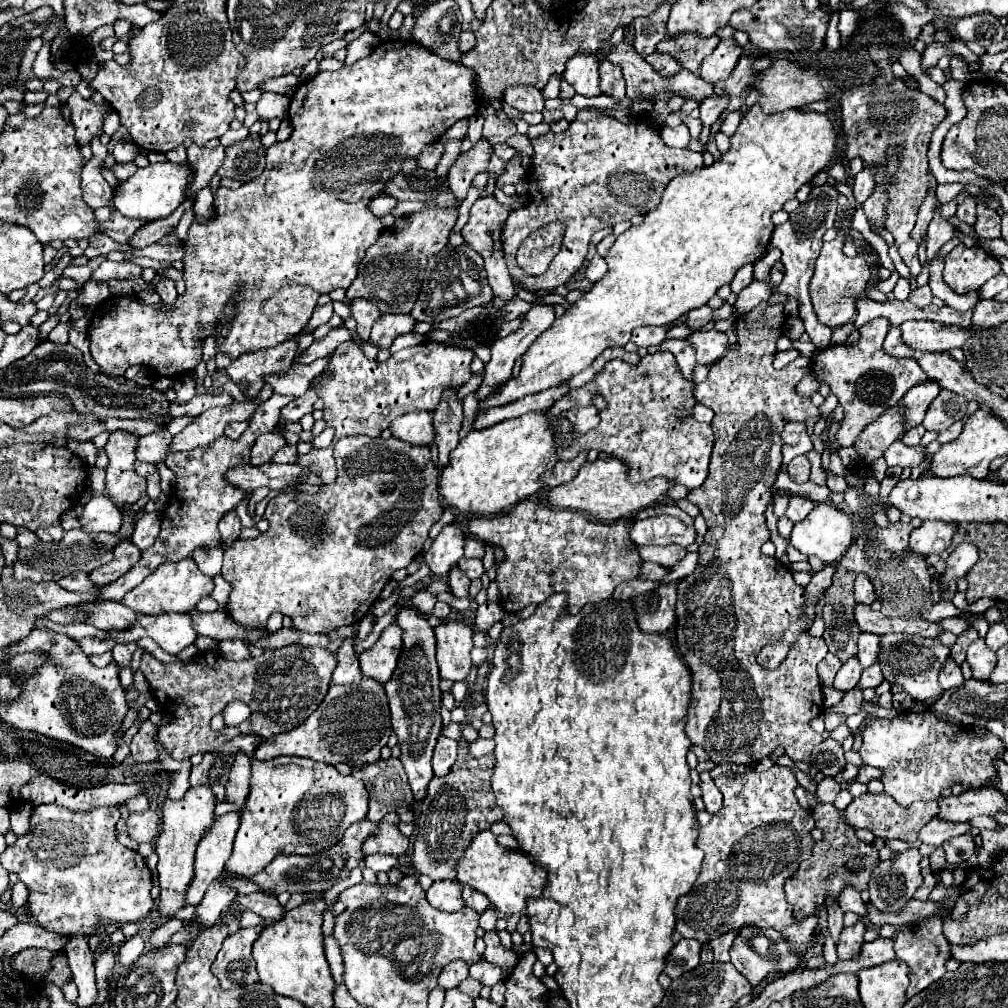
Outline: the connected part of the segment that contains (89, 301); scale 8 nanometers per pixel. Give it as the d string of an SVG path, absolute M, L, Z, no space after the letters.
M88 280L86 284L84 284L84 288L82 288L82 302L86 304L86 306L90 306L90 308L96 308L96 306L100 306L104 300L108 300L112 296L112 290L108 288L108 284L106 282L92 282L92 280Z

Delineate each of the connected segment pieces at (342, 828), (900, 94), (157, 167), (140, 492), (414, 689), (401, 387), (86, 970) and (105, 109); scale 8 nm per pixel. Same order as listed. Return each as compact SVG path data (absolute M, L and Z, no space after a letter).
M278 756L276 760L252 762L250 796L242 812L234 850L226 870L250 880L278 854L314 856L336 846L352 822L366 818L368 790L362 780L342 776L334 766L308 758Z
M876 76L876 80L868 82L868 84L860 84L854 88L848 88L842 98L840 98L840 106L842 106L842 120L844 120L844 132L848 136L848 144L846 144L846 156L848 160L860 156L864 160L864 164L878 164L878 168L884 166L884 148L888 148L888 144L896 144L896 140L906 140L904 142L904 156L900 158L900 176L896 176L896 188L892 188L892 202L888 204L888 220L886 220L886 230L894 236L894 244L898 248L898 254L902 256L902 260L906 262L906 266L912 272L912 280L910 280L910 288L916 288L916 276L920 274L920 260L918 260L918 242L912 240L910 232L916 224L916 216L920 206L926 200L926 192L930 186L930 166L928 166L928 144L930 144L930 136L934 132L934 128L948 116L946 106L938 104L936 100L930 100L926 94L922 92L908 92L908 88L904 88L904 84L900 84L898 78L894 78L894 82L886 82L884 78Z
M172 162L166 164L150 164L148 168L140 168L134 176L122 182L114 192L114 210L126 218L136 220L158 220L170 216L184 202L184 188L188 188L190 168L176 166Z
M114 430L104 448L110 458L106 468L106 494L112 496L120 508L146 496L146 478L138 476L134 470L138 440L140 436L128 430Z
M404 606L400 610L396 624L404 630L404 648L402 648L396 672L384 684L384 688L386 688L390 714L392 714L392 732L396 734L398 746L402 750L400 762L404 764L404 770L408 774L414 800L422 802L422 798L426 796L426 788L434 778L430 758L442 728L440 688L438 688L440 676L438 676L438 664L434 658L436 638L434 638L434 630L426 622L426 616L420 614L418 610L412 610L410 606Z
M426 340L418 346L392 354L390 360L386 362L378 362L378 360L368 360L354 342L344 342L340 344L340 348L336 348L324 372L314 378L314 390L318 398L324 402L324 420L328 422L328 426L336 430L336 436L334 436L336 440L344 436L356 436L356 434L376 438L380 436L382 430L390 428L390 424L398 416L404 416L406 412L412 412L414 408L434 412L442 400L444 388L458 390L462 388L462 384L470 380L472 358L474 358L474 350L468 348L466 344L444 344L436 340Z
M72 934L68 936L66 954L70 962L70 970L74 982L78 986L78 1006L88 1006L96 1000L96 982L94 982L94 952L88 946L86 934Z
M74 92L66 104L70 108L70 118L72 118L72 126L76 128L76 142L80 148L88 146L100 134L104 126L104 118L114 112L112 106L108 104L82 100L78 92Z

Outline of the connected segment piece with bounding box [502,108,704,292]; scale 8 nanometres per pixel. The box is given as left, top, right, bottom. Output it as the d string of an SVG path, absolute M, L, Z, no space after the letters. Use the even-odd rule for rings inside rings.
M596 108L578 110L564 134L548 132L532 140L532 146L530 204L510 212L502 230L502 248L510 276L520 288L530 292L554 290L556 286L566 284L584 264L588 242L596 230L614 226L622 220L632 220L638 214L644 216L660 204L662 192L674 176L704 166L700 152L666 146L662 132L648 116L636 114L628 122L622 122ZM550 222L560 222L566 228L562 248L544 274L528 276L516 264L518 246L532 232Z

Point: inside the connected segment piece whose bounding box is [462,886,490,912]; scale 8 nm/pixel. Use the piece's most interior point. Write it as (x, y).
(474, 899)

